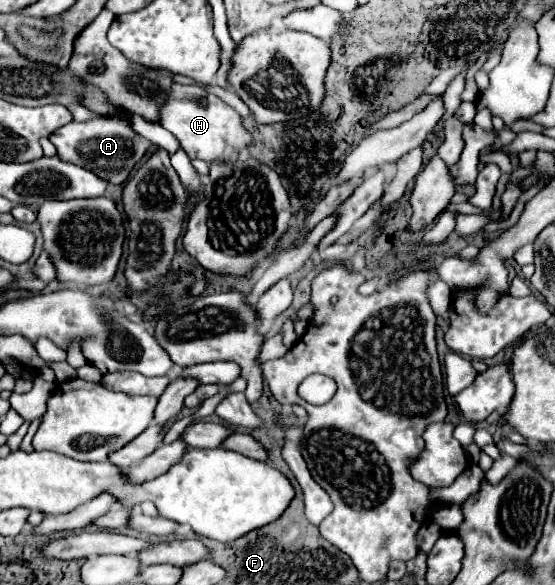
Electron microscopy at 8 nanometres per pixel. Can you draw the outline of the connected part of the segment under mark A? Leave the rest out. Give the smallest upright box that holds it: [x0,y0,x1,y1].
[50,117,150,183]

